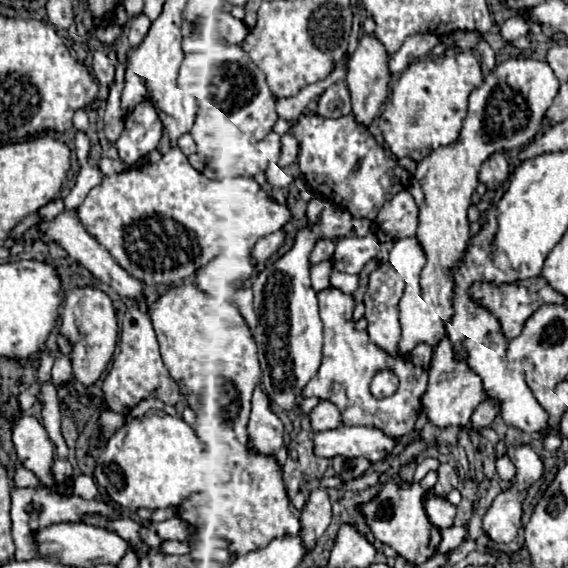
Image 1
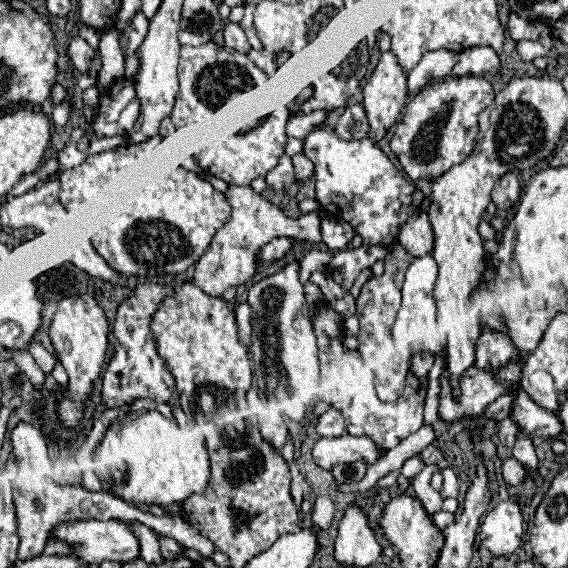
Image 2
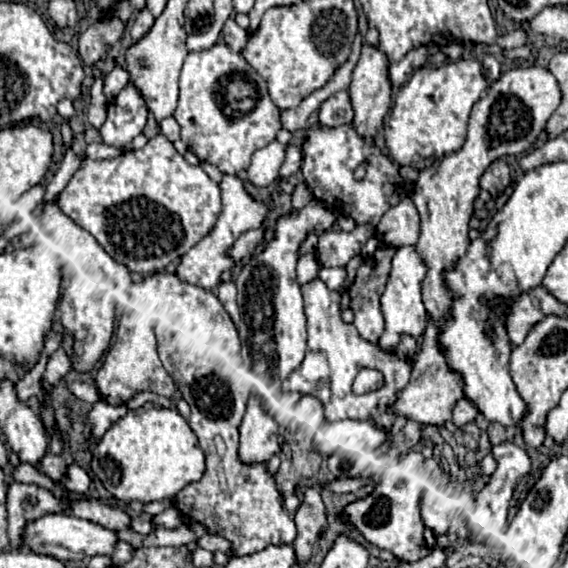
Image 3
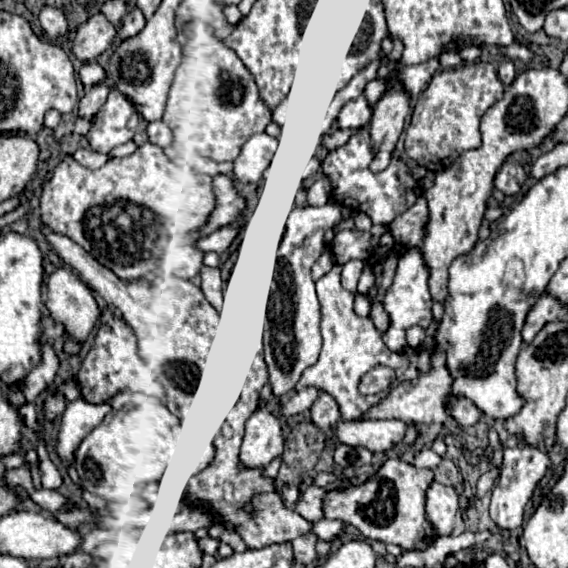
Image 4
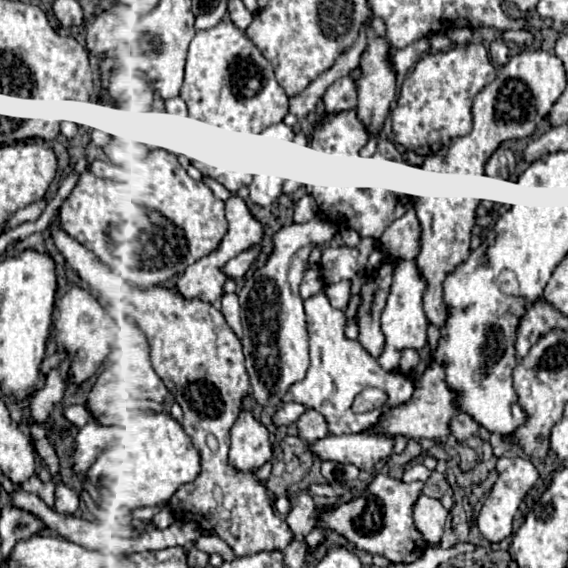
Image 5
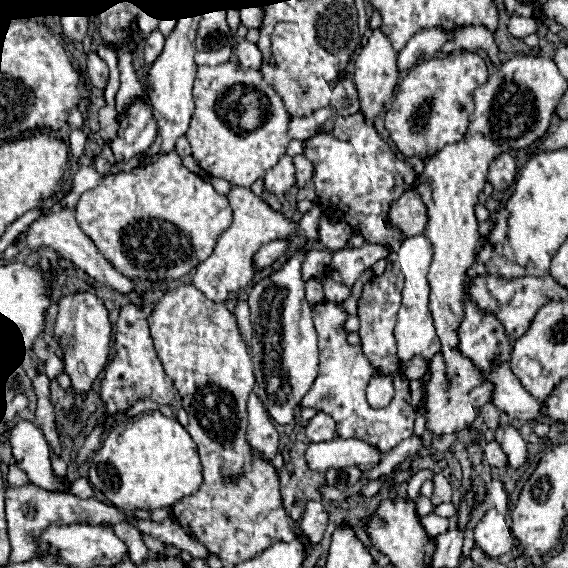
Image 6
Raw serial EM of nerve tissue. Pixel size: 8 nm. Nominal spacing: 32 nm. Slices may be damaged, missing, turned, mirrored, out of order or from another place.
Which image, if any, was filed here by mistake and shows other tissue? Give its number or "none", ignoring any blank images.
none

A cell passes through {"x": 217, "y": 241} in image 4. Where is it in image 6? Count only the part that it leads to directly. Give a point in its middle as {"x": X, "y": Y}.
{"x": 266, "y": 256}

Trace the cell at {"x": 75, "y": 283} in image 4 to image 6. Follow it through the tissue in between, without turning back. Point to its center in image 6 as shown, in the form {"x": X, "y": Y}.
{"x": 83, "y": 326}

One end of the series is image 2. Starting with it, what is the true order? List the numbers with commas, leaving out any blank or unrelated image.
2, 6, 1, 3, 5, 4

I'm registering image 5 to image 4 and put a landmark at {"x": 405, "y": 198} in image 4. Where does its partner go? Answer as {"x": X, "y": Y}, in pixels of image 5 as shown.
{"x": 392, "y": 210}

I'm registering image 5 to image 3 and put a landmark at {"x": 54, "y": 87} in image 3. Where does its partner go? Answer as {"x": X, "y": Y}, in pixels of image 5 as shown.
{"x": 60, "y": 87}

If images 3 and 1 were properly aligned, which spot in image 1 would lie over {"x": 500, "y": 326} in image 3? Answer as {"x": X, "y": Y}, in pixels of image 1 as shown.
{"x": 496, "y": 319}

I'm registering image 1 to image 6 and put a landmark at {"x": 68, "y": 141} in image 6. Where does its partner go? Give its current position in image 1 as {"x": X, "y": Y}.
{"x": 73, "y": 140}

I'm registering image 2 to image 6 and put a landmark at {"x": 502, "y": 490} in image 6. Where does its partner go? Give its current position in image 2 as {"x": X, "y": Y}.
{"x": 518, "y": 509}

